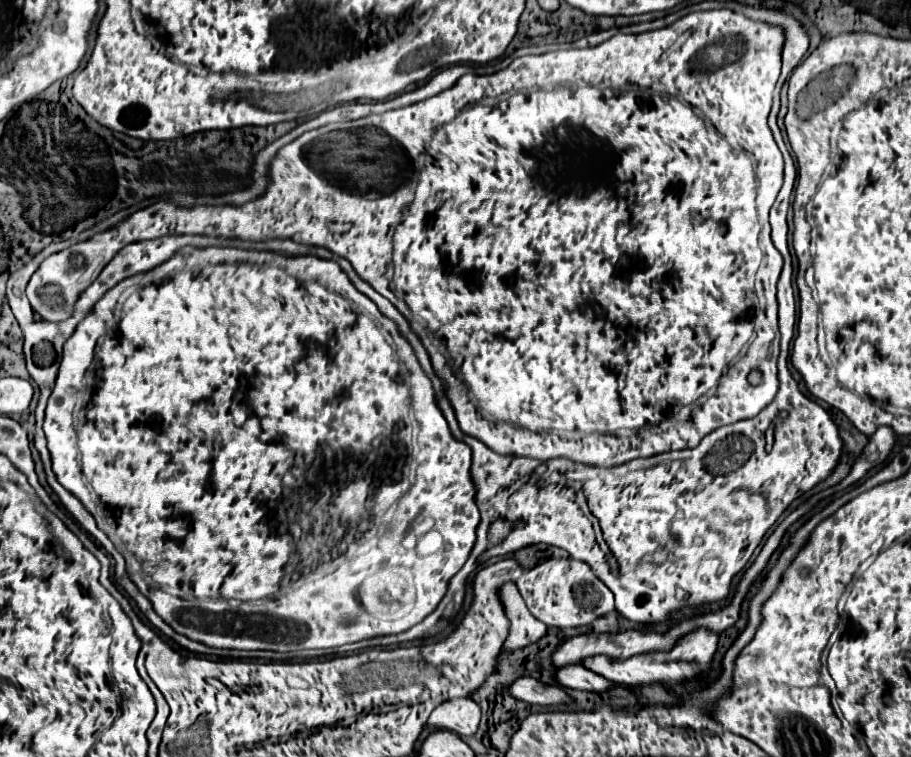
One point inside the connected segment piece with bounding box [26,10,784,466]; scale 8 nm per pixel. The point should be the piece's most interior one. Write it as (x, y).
(612, 298)

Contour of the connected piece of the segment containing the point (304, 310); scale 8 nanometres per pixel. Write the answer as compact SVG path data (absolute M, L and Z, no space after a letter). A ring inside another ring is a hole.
M184 246L160 266L118 282L96 302L92 312L86 314L86 318L76 326L74 334L66 340L56 386L48 400L43 423L52 456L52 470L58 482L94 516L98 528L110 534L117 550L124 550L122 554L128 562L126 570L130 580L152 602L156 614L190 640L212 648L294 652L306 648L336 648L376 636L400 634L422 622L440 604L448 582L468 560L476 544L476 528L480 524L480 512L474 500L476 488L470 474L472 450L468 444L452 436L438 406L432 382L418 366L420 362L416 354L402 338L396 324L382 316L376 304L354 288L336 262L316 256L288 256L282 252ZM122 292L132 294L120 308L116 308ZM410 413L415 420L413 428ZM350 454L356 458L356 476L348 476L348 494L336 494L338 472L330 468L330 460L334 456L338 460L340 456L346 462L352 462ZM374 466L386 468L382 470ZM286 570L292 576L300 576L300 572L302 575L297 580L292 578L288 584L288 594L280 595L280 582L284 580ZM366 581L368 588L362 588Z

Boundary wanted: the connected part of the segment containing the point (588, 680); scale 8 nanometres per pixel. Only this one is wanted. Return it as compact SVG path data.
M568 664L566 668L556 670L554 676L556 676L558 684L564 686L564 688L576 688L576 690L588 690L588 692L604 692L610 686L614 686L614 682L590 672L582 664Z

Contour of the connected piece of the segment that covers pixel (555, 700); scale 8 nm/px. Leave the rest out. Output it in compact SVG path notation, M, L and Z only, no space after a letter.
M536 678L514 680L514 684L510 686L510 696L514 696L516 700L522 700L522 702L540 704L540 706L570 702L570 696L560 686L548 686Z

